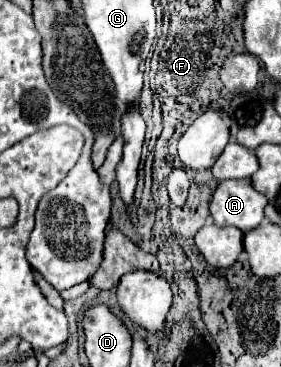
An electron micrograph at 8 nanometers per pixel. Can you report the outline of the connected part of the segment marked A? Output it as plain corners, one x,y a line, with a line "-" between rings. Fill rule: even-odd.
245,178
219,182
209,210
217,226
235,226
243,232
249,232
265,218
265,206
265,196
253,188
249,178

